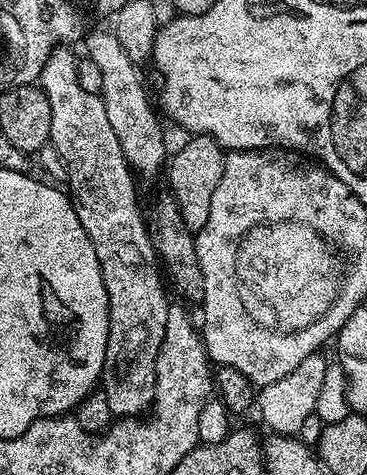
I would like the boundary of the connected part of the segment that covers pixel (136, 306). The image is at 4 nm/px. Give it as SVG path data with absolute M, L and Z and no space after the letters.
M59 46L52 51L51 56L45 62L45 66L39 74L37 83L39 87L43 89L45 98L47 98L49 102L49 114L51 115L51 139L49 143L56 148L57 154L60 159L63 160L63 166L66 172L65 184L69 189L71 202L75 206L77 218L81 218L81 226L85 226L85 234L89 238L89 242L93 242L93 250L97 250L97 262L101 266L101 274L105 282L105 294L109 302L109 338L105 342L105 362L103 363L103 375L101 377L101 391L105 394L105 398L109 398L109 410L111 411L112 417L139 418L142 417L155 402L155 367L157 366L157 354L161 350L161 342L165 338L165 330L167 329L169 299L167 300L167 292L163 289L165 280L161 275L160 265L157 263L155 247L151 241L148 221L145 219L144 213L143 216L139 213L139 200L135 197L135 184L137 185L136 177L127 166L125 154L121 154L121 142L117 142L117 134L113 134L113 125L109 123L109 118L105 114L102 96L99 94L85 94L85 90L81 90L81 86L77 82L77 56L74 56L67 48L70 47Z

